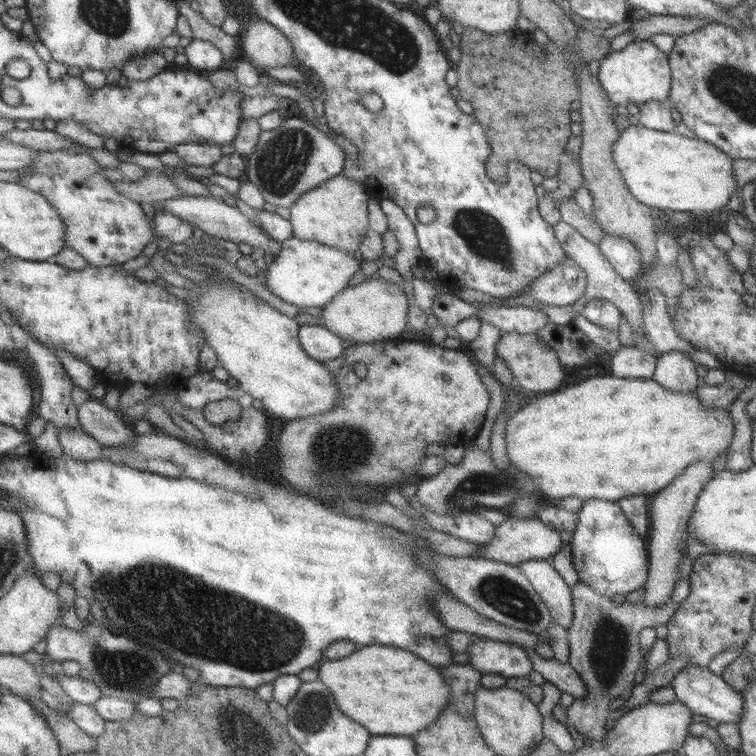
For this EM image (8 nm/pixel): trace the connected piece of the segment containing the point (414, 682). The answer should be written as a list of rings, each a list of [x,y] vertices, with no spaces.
[[[386,645],[361,646],[348,658],[340,660],[326,658],[318,666],[318,670],[321,680],[334,691],[342,711],[350,718],[354,718],[354,721],[366,726],[372,736],[390,734],[414,736],[438,720],[437,716],[444,710],[450,698],[450,687],[444,682],[440,670],[401,646],[398,648]]]

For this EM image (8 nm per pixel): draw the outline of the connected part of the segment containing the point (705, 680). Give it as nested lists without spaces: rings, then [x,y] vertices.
[[[689,664],[684,670],[676,674],[671,682],[677,700],[688,707],[693,714],[700,714],[713,718],[718,723],[734,723],[738,725],[742,714],[744,714],[744,692],[726,684],[722,676],[710,672],[708,667],[702,668]]]

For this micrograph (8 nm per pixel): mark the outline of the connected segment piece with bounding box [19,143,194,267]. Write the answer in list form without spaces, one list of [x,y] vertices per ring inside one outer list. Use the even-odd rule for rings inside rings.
[[[78,143],[77,147],[57,151],[39,151],[35,163],[29,164],[33,173],[19,182],[45,195],[60,211],[68,225],[68,247],[78,251],[94,266],[120,266],[136,260],[154,242],[156,236],[168,238],[172,244],[193,242],[194,226],[166,210],[150,218],[144,206],[120,194],[112,180],[104,174],[104,166],[94,158],[92,147]]]

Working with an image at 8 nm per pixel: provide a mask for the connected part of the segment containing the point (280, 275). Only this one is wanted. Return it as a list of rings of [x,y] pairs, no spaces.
[[[294,236],[284,244],[283,252],[272,260],[265,280],[269,290],[300,308],[325,307],[350,287],[350,280],[360,272],[364,259],[317,241],[304,241]]]

